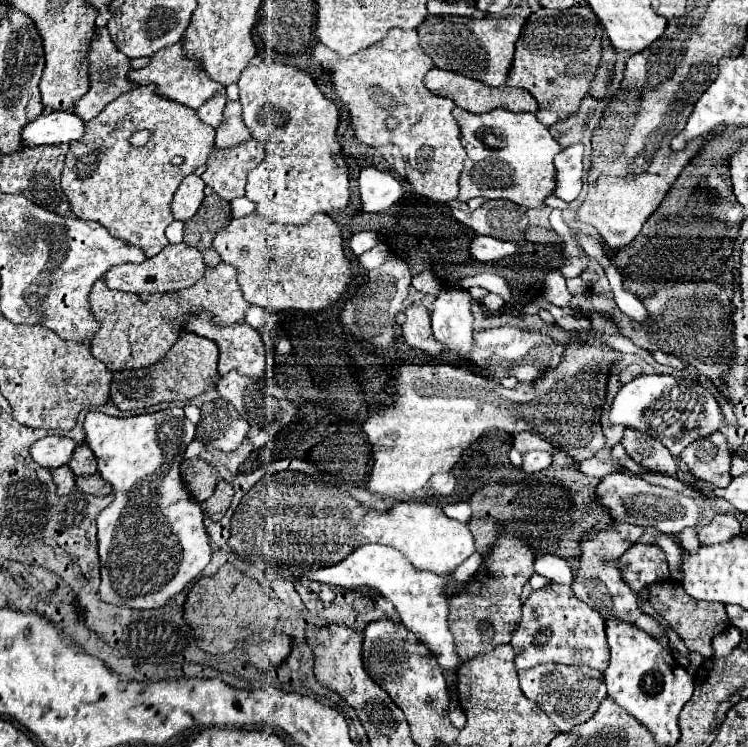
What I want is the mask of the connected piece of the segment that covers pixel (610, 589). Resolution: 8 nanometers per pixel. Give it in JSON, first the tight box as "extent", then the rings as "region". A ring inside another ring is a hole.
{"extent":[573,521,677,653],"region":[[[613,521],[605,531],[591,531],[591,533],[585,533],[583,535],[583,553],[581,553],[581,569],[575,573],[575,581],[573,581],[573,591],[575,595],[585,601],[589,607],[593,607],[595,611],[599,611],[605,621],[611,619],[611,617],[617,617],[617,619],[625,619],[625,623],[637,623],[637,627],[641,627],[645,633],[653,635],[655,639],[659,639],[659,643],[663,647],[669,647],[669,651],[677,653],[671,643],[669,643],[669,637],[665,635],[663,627],[647,613],[641,611],[639,603],[641,601],[647,601],[649,597],[649,587],[643,587],[643,593],[637,595],[619,575],[617,567],[613,565],[613,561],[617,557],[621,557],[635,541],[639,541],[643,535],[643,527],[637,527],[637,525],[629,525],[629,523],[619,523],[619,521]]]}

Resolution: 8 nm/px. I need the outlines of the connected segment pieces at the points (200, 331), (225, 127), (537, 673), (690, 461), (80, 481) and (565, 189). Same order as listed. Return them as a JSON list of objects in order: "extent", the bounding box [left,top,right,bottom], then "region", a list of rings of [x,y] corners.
[{"extent":[187,315,269,379],"region":[[[199,315],[191,319],[191,327],[187,331],[197,333],[201,337],[207,337],[219,345],[219,375],[227,375],[229,371],[241,371],[241,375],[251,377],[251,379],[263,379],[269,371],[269,349],[263,341],[263,335],[249,327],[247,323],[235,323],[229,327],[217,327],[211,323],[209,315]]]},{"extent":[215,101,251,149],"region":[[[239,101],[227,103],[225,105],[223,123],[217,127],[215,147],[217,149],[237,147],[237,145],[245,143],[249,137],[251,137],[251,133],[249,133],[249,129],[245,127],[245,123],[241,119],[241,105],[239,105]]]},{"extent":[519,665,607,731],"region":[[[537,665],[527,671],[519,671],[521,691],[535,701],[559,727],[559,731],[571,731],[575,725],[585,723],[593,717],[601,701],[607,697],[607,687],[603,681],[603,673],[589,667],[573,667],[573,665]]]},{"extent":[681,431,731,487],"region":[[[715,431],[707,439],[697,439],[681,453],[691,473],[715,487],[727,487],[731,481],[731,453],[723,433]]]},{"extent":[75,473,111,497],"region":[[[99,473],[95,475],[83,475],[83,477],[75,477],[75,483],[77,487],[83,491],[83,493],[89,493],[89,495],[97,495],[97,497],[105,497],[111,493],[111,485],[105,483],[101,479]]]},{"extent":[555,143,585,203],"region":[[[583,143],[571,145],[563,149],[555,157],[555,167],[557,167],[557,189],[555,197],[571,203],[575,201],[575,189],[581,189],[583,177],[585,177],[585,167],[583,167],[583,153],[585,147]]]}]

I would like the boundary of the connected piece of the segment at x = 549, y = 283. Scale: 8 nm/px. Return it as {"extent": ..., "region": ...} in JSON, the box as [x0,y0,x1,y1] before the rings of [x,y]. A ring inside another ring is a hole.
{"extent":[543,269,573,307],"region":[[[559,269],[547,271],[547,275],[545,275],[545,285],[543,285],[543,297],[545,297],[549,303],[557,305],[557,307],[569,305],[569,301],[571,301],[573,295],[567,291],[567,287],[565,287],[565,277],[563,277],[563,273],[561,273]]]}

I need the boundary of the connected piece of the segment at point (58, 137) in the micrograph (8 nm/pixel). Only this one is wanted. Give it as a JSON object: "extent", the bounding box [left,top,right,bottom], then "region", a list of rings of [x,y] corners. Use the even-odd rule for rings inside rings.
{"extent":[21,111,85,147],"region":[[[71,111],[43,113],[39,119],[31,121],[21,131],[25,147],[71,143],[71,139],[81,139],[83,133],[85,133],[85,121]]]}

